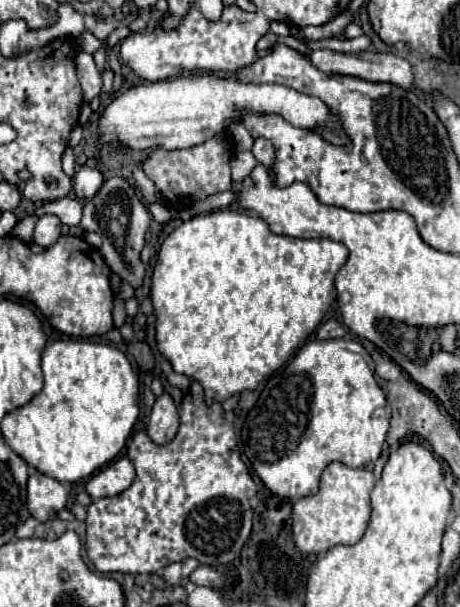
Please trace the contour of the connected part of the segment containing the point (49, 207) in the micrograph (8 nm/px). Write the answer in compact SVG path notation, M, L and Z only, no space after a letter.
M66 196L66 198L54 200L54 202L46 202L34 214L36 216L56 214L62 220L62 224L78 226L80 224L80 218L82 218L82 202L76 196Z

